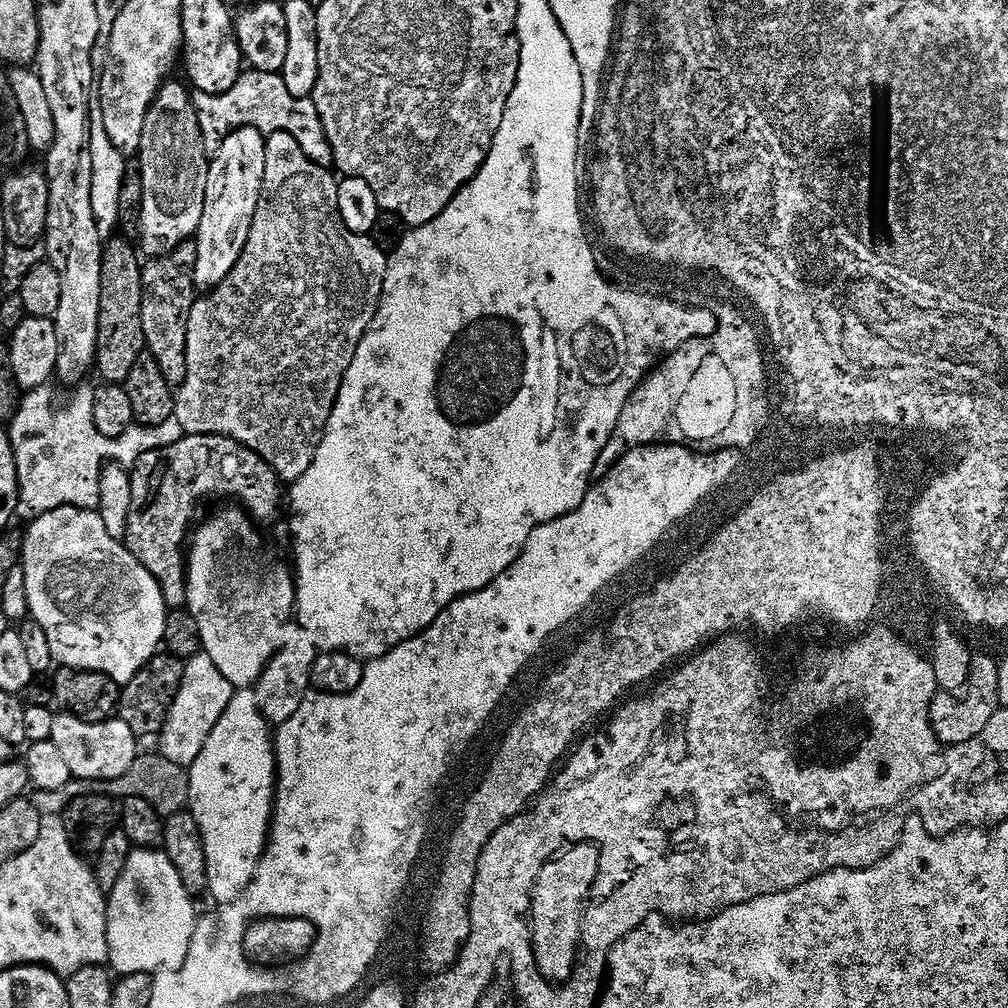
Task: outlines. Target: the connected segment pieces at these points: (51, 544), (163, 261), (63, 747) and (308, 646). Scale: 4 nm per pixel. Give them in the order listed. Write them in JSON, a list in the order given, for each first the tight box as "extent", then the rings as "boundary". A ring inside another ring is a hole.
[{"extent":[21,507,170,686],"boundary":[[[64,507],[53,510],[52,512],[42,513],[40,517],[34,519],[27,525],[27,532],[24,533],[21,543],[21,570],[23,572],[25,596],[27,598],[28,611],[31,619],[46,630],[46,638],[50,638],[50,646],[53,648],[57,657],[68,655],[77,656],[74,660],[75,667],[85,670],[96,670],[109,676],[114,683],[121,686],[128,685],[139,672],[146,667],[152,660],[153,656],[161,651],[164,644],[164,635],[166,634],[166,622],[170,605],[162,594],[160,583],[134,558],[134,554],[128,549],[127,544],[115,540],[106,530],[106,525],[96,510],[88,511],[82,508]]]},{"extent":[142,243,198,390],"boundary":[[[195,243],[179,244],[165,256],[149,259],[142,267],[142,330],[147,351],[162,366],[162,378],[174,390],[186,382],[186,334],[190,310],[198,299]]]},{"extent":[51,714,138,780],"boundary":[[[56,714],[53,718],[51,741],[58,746],[70,768],[70,774],[78,780],[113,780],[122,778],[134,766],[138,755],[138,738],[122,719],[106,722],[86,722],[77,716]]]},{"extent":[254,623,320,725],"boundary":[[[289,623],[284,630],[279,651],[264,668],[254,686],[256,705],[269,723],[282,725],[298,712],[298,707],[311,691],[313,666],[319,655],[320,651],[314,638],[311,638],[300,625]]]}]

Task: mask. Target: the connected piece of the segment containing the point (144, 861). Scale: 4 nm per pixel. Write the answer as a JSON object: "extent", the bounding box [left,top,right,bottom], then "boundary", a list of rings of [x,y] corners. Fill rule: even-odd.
{"extent":[107,848,198,977],"boundary":[[[136,848],[129,851],[118,886],[107,893],[107,961],[111,969],[125,977],[181,968],[186,962],[198,921],[192,900],[193,893],[182,886],[174,862],[170,862],[163,850]]]}

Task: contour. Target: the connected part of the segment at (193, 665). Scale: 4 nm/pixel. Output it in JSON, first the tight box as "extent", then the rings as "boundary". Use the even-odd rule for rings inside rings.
{"extent":[158,651,233,765],"boundary":[[[204,651],[191,656],[184,666],[181,688],[158,735],[159,755],[175,764],[192,765],[198,754],[202,754],[202,746],[206,746],[210,730],[218,726],[218,718],[222,718],[226,706],[230,706],[233,691],[232,683],[222,674],[222,670],[218,670],[218,666],[214,666],[214,662],[210,662]]]}

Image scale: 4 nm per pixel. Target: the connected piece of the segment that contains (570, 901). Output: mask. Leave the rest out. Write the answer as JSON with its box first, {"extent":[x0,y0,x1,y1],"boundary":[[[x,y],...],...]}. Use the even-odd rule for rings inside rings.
{"extent":[528,843,600,982],"boundary":[[[592,843],[572,845],[544,864],[532,891],[528,920],[537,973],[548,982],[563,979],[575,971],[583,938],[584,912],[599,871],[600,851]],[[577,952],[577,956],[576,956]]]}

